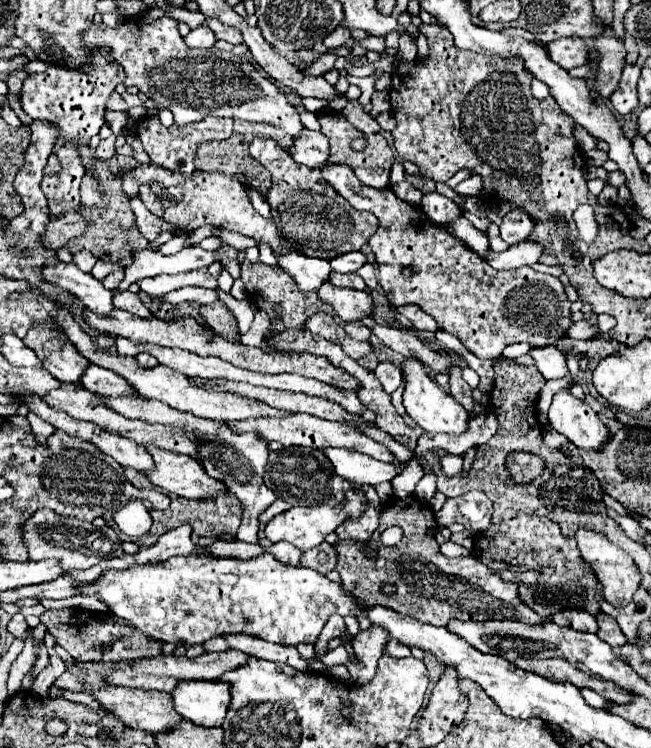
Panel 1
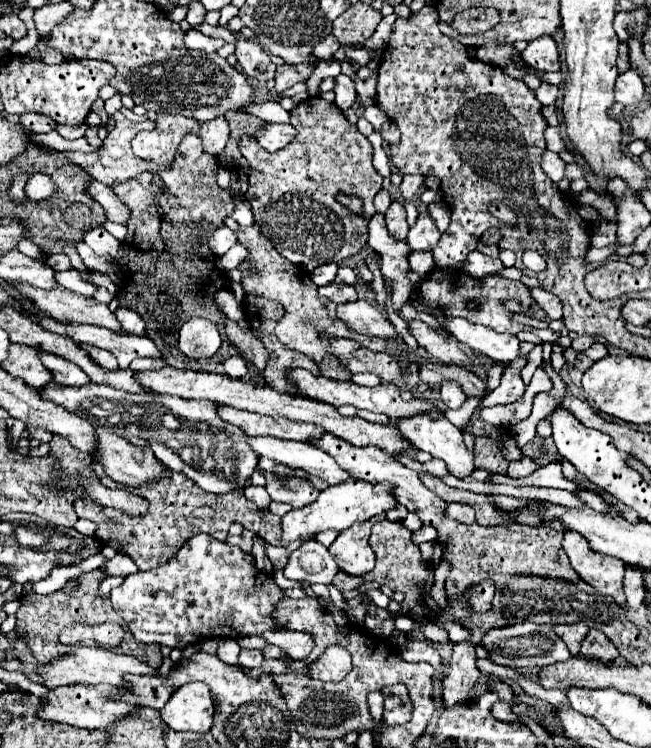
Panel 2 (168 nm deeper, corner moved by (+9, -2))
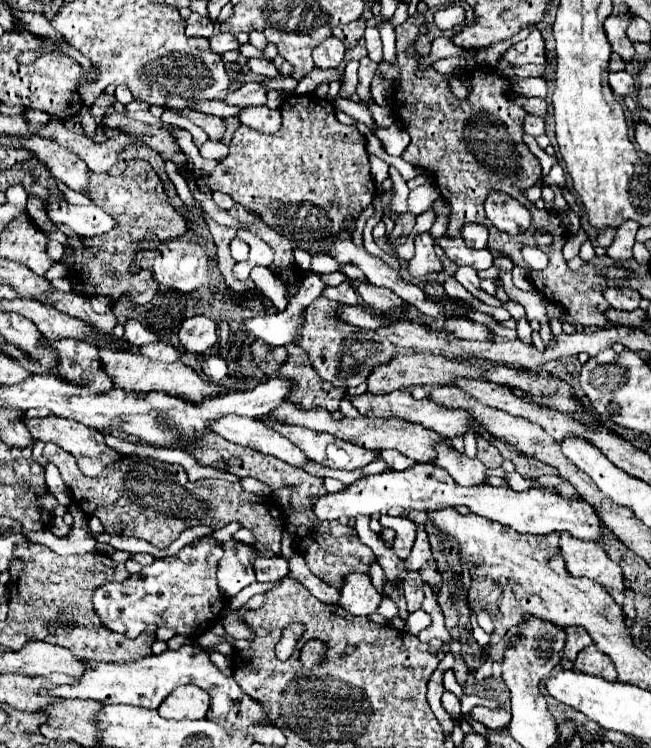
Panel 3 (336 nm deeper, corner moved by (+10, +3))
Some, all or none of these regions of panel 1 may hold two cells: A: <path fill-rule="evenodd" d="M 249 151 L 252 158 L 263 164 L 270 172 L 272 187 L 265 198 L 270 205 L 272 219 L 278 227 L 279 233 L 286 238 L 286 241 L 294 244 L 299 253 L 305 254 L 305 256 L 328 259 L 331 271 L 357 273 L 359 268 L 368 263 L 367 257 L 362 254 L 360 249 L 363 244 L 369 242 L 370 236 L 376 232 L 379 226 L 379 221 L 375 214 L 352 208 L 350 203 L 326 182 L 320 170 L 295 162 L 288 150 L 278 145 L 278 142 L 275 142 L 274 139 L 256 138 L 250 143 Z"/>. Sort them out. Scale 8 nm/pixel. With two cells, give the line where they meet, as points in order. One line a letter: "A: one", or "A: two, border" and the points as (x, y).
A: two, border (359, 251), (354, 250), (341, 253), (328, 260)

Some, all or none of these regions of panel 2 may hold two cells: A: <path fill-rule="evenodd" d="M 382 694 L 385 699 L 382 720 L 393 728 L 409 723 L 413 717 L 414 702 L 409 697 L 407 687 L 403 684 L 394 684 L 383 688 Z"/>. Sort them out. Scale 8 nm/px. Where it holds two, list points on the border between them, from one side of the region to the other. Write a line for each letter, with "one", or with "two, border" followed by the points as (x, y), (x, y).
A: one

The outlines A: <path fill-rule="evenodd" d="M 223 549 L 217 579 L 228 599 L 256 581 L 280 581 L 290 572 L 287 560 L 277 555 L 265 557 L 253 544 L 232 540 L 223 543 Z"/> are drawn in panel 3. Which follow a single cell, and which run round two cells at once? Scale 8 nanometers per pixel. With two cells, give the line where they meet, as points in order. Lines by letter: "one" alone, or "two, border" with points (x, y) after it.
A: two, border (262, 556), (252, 563), (257, 580)

